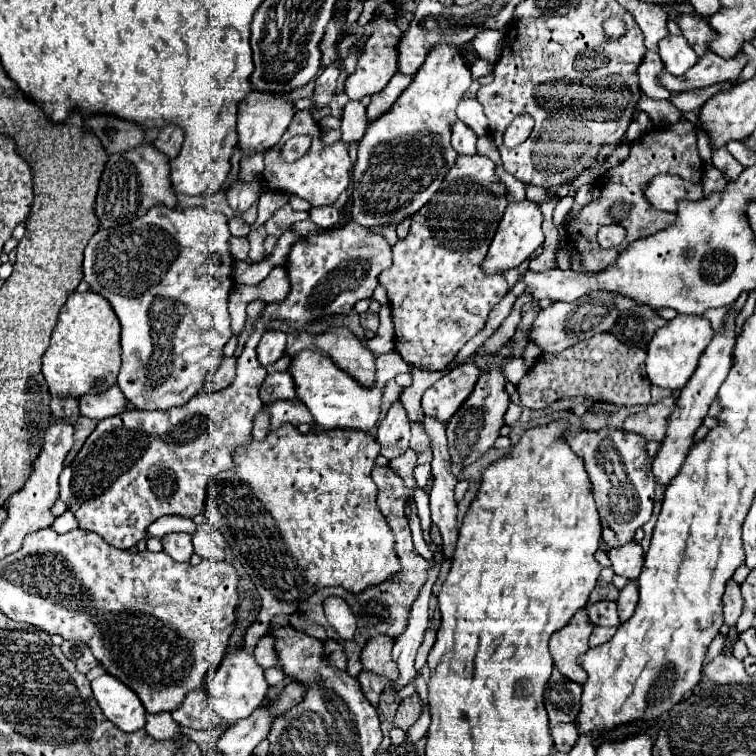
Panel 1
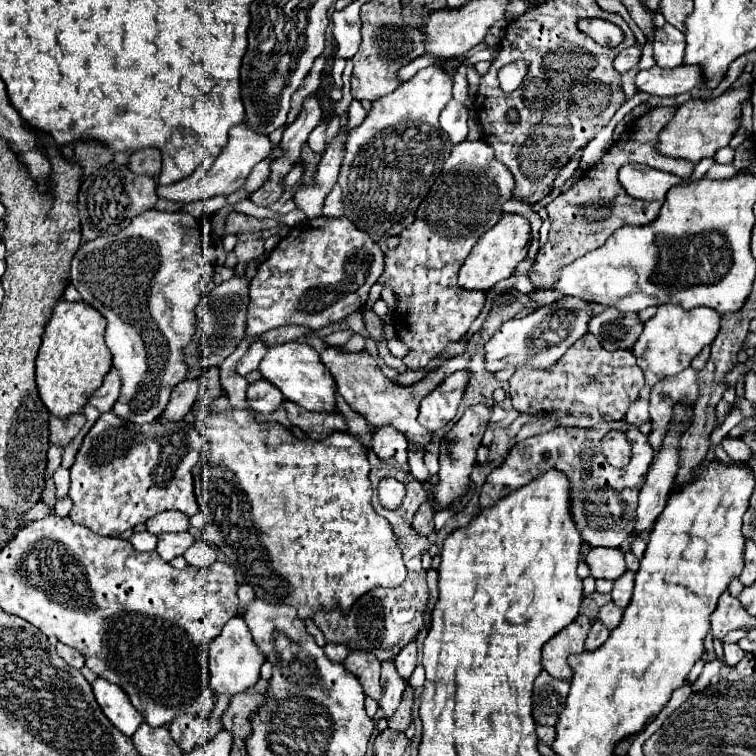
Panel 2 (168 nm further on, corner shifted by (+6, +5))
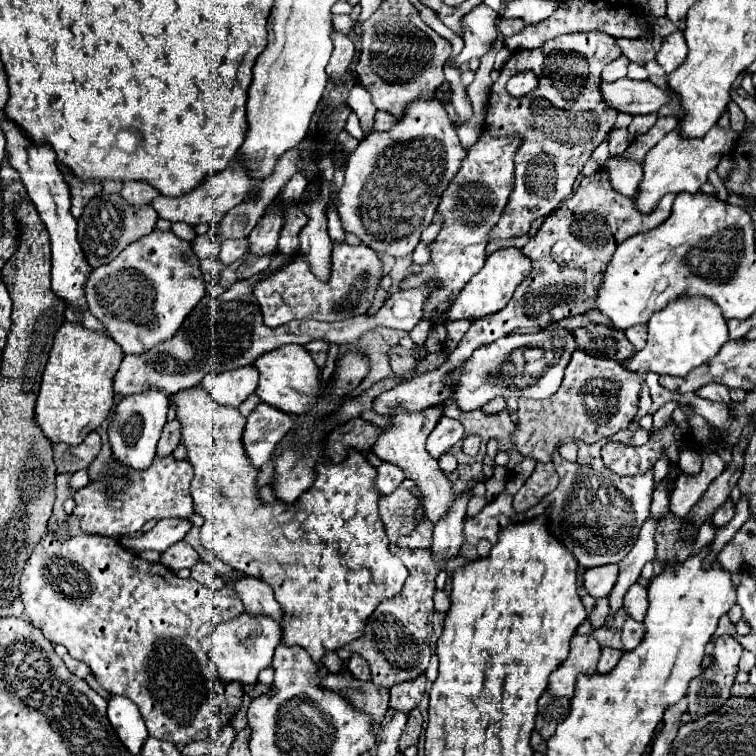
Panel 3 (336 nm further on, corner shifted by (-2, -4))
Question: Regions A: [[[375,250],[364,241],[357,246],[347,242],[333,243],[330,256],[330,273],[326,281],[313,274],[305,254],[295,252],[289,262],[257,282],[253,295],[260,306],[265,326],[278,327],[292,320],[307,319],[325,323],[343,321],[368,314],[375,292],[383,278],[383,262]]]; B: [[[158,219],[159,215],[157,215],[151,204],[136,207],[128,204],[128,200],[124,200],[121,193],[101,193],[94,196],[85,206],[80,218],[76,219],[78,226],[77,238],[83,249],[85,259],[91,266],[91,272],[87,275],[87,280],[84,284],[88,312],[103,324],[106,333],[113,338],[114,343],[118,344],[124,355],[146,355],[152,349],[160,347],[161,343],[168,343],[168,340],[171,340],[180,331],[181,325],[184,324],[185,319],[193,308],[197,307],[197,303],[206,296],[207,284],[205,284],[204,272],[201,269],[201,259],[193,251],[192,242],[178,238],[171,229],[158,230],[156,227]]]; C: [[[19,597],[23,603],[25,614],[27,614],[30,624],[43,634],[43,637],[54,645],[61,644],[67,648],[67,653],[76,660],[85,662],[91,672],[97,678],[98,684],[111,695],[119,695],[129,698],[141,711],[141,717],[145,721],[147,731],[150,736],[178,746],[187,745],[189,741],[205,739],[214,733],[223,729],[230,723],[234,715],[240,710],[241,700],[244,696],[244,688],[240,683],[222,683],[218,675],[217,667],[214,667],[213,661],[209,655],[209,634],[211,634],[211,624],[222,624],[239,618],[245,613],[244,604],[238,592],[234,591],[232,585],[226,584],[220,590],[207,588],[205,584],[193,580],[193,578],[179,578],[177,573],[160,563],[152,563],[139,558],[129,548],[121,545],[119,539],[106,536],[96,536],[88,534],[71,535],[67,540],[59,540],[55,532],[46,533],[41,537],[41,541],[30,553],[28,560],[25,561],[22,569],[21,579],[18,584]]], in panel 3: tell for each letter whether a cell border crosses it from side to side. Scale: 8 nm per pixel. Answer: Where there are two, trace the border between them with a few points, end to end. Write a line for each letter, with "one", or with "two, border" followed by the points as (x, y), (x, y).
A: one
B: two, border (156, 227), (139, 239), (129, 243), (112, 259), (91, 269)
C: one

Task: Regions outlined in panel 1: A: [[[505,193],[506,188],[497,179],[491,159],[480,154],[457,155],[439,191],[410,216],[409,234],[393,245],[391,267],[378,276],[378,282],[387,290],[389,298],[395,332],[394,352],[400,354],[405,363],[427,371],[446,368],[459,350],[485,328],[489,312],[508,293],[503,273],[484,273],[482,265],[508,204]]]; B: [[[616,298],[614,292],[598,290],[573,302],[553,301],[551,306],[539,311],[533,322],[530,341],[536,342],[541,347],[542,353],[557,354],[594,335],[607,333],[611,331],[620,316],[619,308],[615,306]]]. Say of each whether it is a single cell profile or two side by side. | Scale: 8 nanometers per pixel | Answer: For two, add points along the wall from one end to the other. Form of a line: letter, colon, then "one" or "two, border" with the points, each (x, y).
A: one
B: one

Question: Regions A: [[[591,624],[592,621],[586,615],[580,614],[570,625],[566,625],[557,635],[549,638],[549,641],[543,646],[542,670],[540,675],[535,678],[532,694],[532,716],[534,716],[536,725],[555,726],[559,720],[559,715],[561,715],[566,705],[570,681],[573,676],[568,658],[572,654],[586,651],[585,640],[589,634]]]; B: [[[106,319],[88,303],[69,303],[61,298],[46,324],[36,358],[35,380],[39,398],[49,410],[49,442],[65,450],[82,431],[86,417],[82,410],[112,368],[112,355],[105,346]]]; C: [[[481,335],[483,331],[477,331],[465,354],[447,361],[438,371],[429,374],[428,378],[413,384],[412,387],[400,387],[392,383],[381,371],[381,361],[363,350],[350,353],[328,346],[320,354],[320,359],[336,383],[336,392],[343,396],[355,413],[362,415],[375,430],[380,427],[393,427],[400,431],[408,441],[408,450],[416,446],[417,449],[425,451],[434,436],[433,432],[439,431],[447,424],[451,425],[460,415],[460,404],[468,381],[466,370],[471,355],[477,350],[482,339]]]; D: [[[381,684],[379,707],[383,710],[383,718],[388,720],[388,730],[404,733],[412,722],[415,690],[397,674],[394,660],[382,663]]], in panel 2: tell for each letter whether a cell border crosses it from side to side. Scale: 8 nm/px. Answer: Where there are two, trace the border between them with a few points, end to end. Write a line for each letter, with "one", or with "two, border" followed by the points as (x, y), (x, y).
A: two, border (542, 670), (545, 670), (555, 678), (569, 682)
B: two, border (81, 412), (75, 412), (66, 418), (50, 416)
C: two, border (465, 370), (456, 370), (450, 374), (420, 402), (417, 419), (432, 432)
D: two, border (406, 684), (398, 707), (387, 719)

